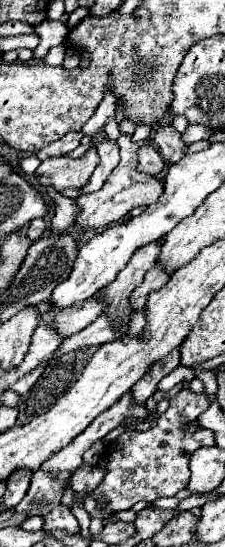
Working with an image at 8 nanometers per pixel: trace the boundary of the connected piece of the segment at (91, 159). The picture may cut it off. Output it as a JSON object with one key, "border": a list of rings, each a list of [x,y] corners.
{"border":[[[91,147],[83,157],[71,159],[67,155],[45,159],[37,169],[37,181],[45,187],[51,185],[55,191],[63,191],[67,187],[81,189],[89,183],[95,167],[99,163],[99,155],[95,147]]]}

